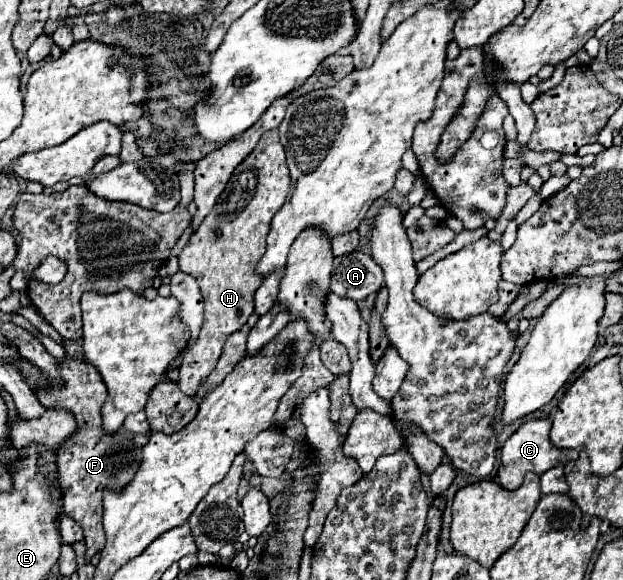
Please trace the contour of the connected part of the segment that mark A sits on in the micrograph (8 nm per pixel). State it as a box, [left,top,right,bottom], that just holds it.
[330,251,384,301]

